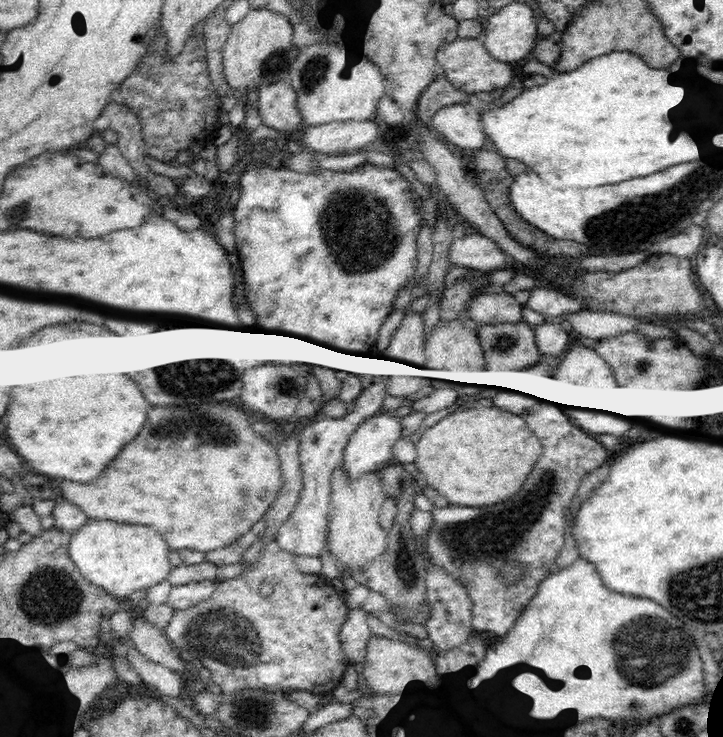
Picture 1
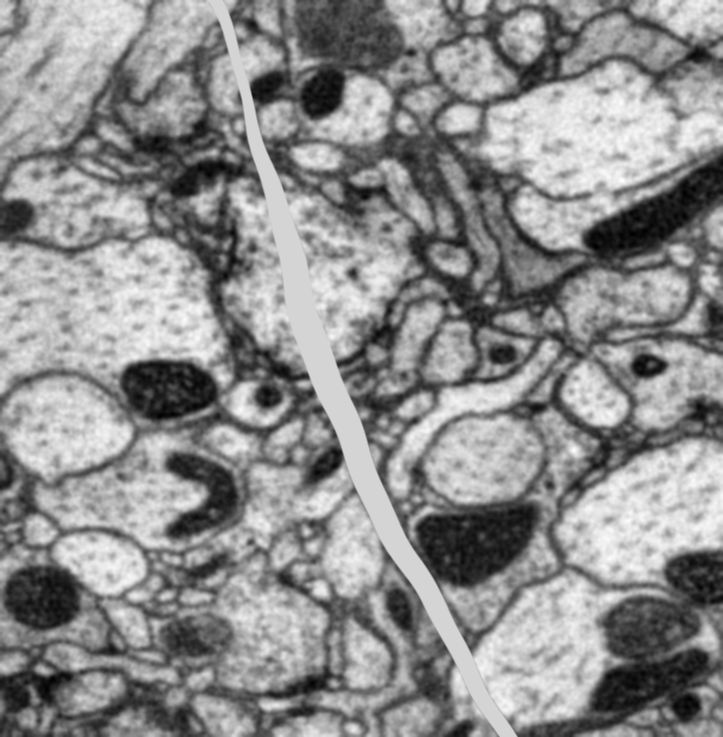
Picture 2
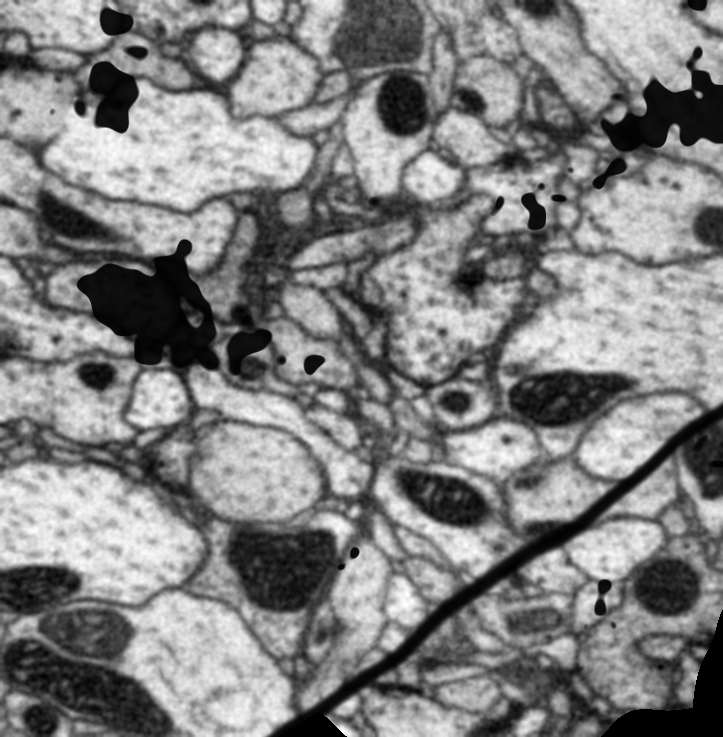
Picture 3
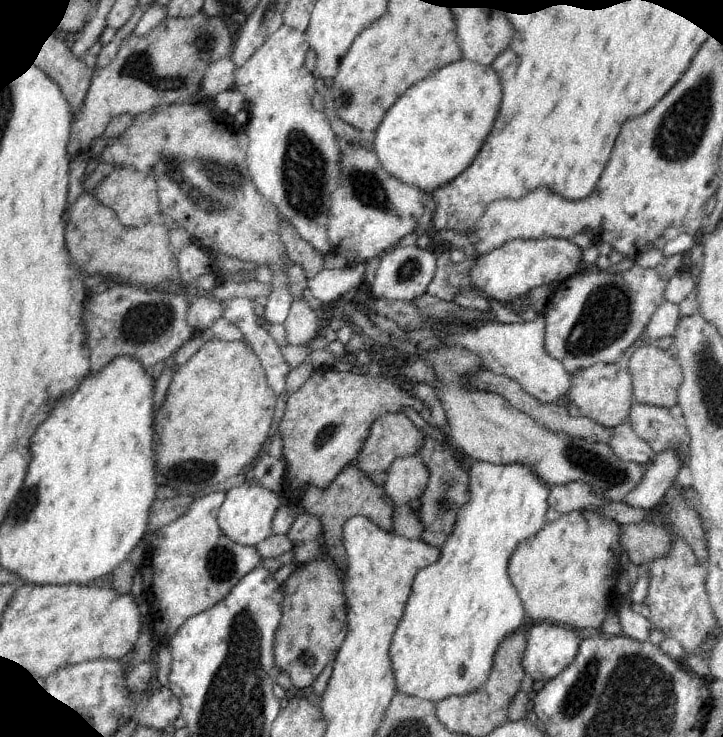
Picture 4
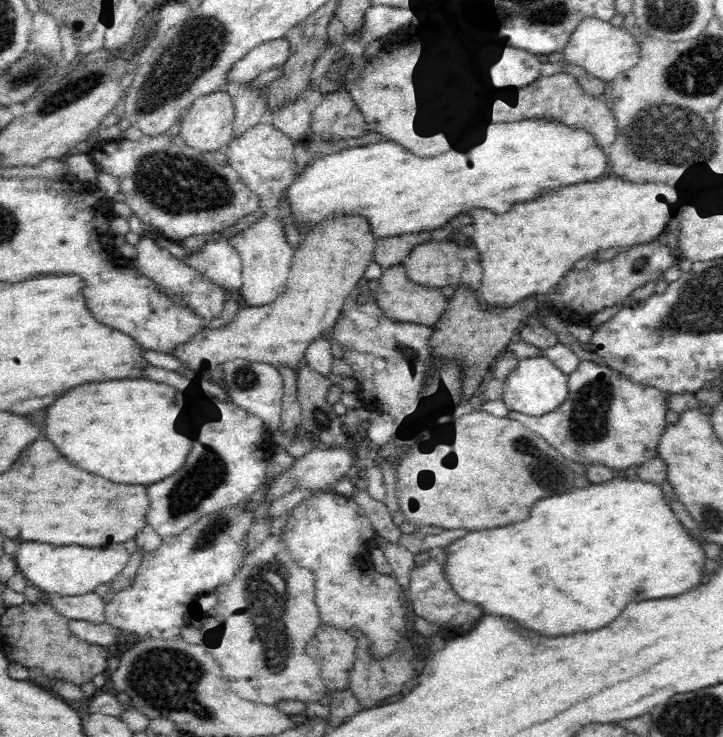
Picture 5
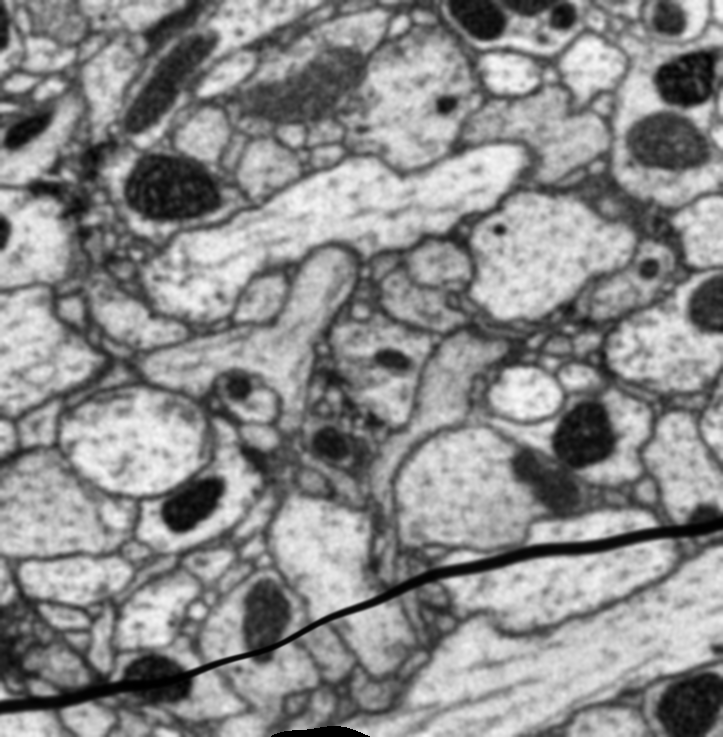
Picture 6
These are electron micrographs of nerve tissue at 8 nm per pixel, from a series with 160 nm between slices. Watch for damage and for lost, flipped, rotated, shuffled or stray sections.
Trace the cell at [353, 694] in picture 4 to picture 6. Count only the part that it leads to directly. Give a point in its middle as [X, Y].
[533, 256]

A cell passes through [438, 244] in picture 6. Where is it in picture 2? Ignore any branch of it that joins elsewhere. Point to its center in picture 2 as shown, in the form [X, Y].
[421, 319]

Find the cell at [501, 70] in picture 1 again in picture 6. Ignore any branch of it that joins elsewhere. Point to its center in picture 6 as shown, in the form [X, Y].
[416, 92]

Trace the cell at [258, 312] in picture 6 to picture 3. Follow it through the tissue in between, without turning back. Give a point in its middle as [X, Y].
[428, 178]

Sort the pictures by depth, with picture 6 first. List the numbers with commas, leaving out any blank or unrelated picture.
6, 5, 4, 3, 2, 1

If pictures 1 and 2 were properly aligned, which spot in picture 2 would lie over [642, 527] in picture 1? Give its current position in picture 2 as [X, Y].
[651, 519]

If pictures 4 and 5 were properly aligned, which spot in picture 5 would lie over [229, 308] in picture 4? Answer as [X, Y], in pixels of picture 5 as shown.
[378, 513]

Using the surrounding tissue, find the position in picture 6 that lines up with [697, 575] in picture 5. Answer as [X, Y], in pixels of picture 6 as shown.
[692, 557]

